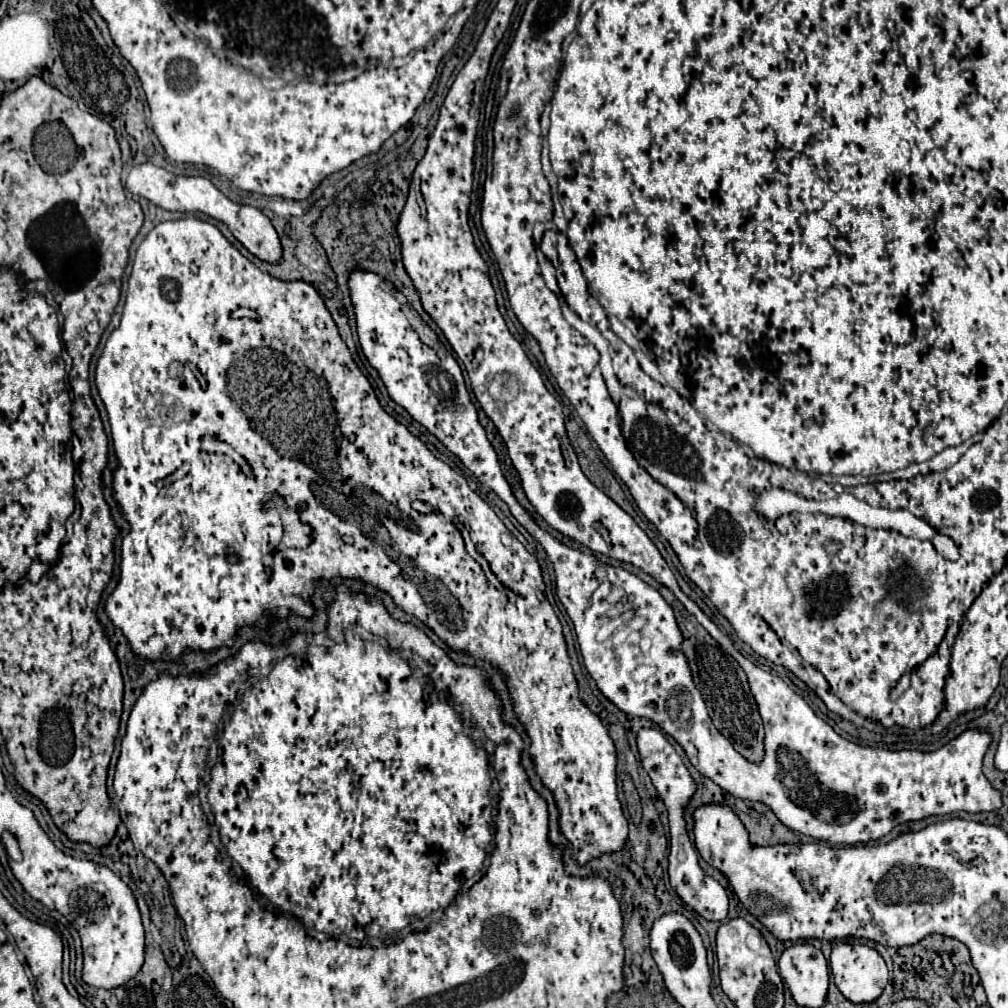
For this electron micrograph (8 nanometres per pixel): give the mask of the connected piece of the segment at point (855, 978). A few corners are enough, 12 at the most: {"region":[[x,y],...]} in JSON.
{"region":[[835,945],[837,989],[853,1003],[875,1001],[889,981],[873,947]]}

